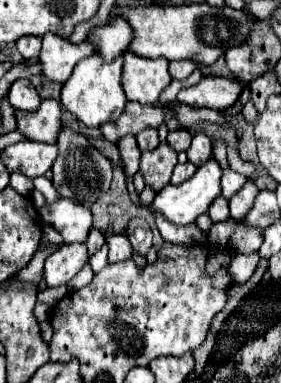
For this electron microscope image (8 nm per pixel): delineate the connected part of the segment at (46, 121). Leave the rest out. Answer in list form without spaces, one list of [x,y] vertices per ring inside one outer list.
[[[44,99],[36,115],[20,115],[20,111],[16,111],[16,119],[18,119],[18,129],[30,141],[52,143],[58,139],[58,133],[62,129],[60,103],[56,99]]]

